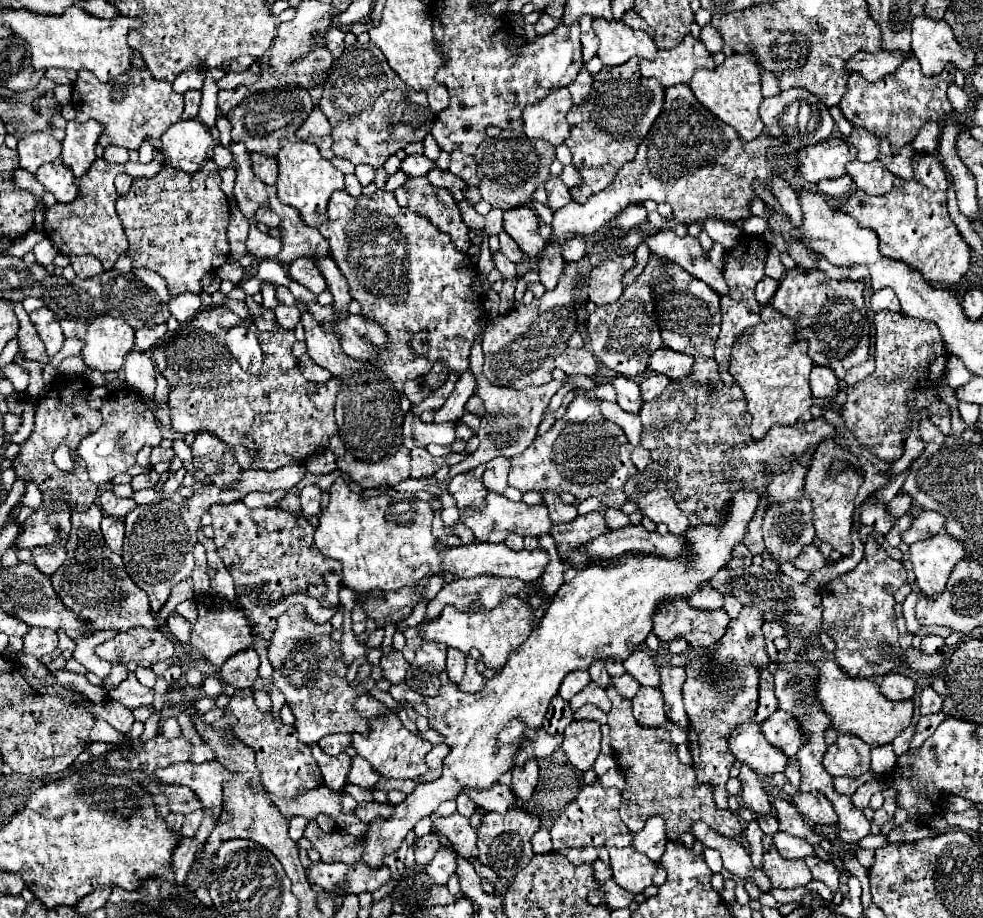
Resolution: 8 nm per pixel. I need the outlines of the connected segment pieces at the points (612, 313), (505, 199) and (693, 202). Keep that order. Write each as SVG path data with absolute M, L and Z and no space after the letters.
M651 254L645 272L631 286L625 288L621 298L615 304L599 306L589 316L587 330L589 330L589 338L591 338L591 352L595 354L595 358L603 366L615 370L621 376L627 376L627 378L629 376L631 378L645 376L647 374L647 360L649 360L651 352L661 348L661 334L659 334L659 326L655 322L653 290L651 290L649 282L657 276L665 276L663 260L665 258Z
M503 130L499 138L485 138L481 142L481 146L475 152L475 160L477 160L477 176L481 178L479 190L481 190L483 200L489 202L493 208L511 210L511 208L519 208L531 202L533 192L551 178L549 166L555 160L555 146L545 140L531 140L521 130Z
M687 84L665 88L665 106L653 122L647 138L639 144L637 158L627 162L615 180L601 192L591 194L585 204L571 202L557 210L553 218L553 234L595 234L599 228L619 216L629 204L647 200L667 202L673 208L673 220L693 224L697 220L721 218L729 222L747 220L751 216L749 202L757 198L751 182L759 178L765 186L769 180L791 180L799 174L797 150L789 144L769 138L765 132L751 140L739 140L737 132L705 110Z

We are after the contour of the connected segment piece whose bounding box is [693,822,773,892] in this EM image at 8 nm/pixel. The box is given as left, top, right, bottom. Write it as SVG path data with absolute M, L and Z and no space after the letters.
M695 822L693 824L693 836L697 840L701 840L705 846L717 850L721 854L721 858L723 858L723 868L727 872L731 872L733 876L737 876L737 878L751 878L759 886L761 892L769 892L773 888L771 880L767 878L767 874L761 868L753 866L747 848L739 840L725 838L719 832L711 830L703 822Z

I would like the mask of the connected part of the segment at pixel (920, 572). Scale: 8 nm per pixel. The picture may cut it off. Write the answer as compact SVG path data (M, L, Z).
M943 532L911 544L909 556L917 576L917 586L927 600L935 600L939 592L945 590L947 578L955 564L965 558L965 550L955 538Z

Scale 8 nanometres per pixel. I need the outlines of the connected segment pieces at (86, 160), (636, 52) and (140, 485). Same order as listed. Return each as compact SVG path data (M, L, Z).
M89 120L85 124L81 122L67 122L65 140L63 140L63 154L61 160L75 176L83 176L89 166L95 162L95 146L99 140L99 134L103 134L103 124Z
M595 18L593 32L599 38L597 56L605 66L625 64L629 58L655 58L657 46L651 36L643 30L631 30L623 22L607 22L603 18Z
M147 470L147 472L143 472L143 474L139 474L139 476L135 476L135 478L131 480L131 488L133 488L133 490L153 488L153 486L157 484L157 480L159 480L159 474L157 474L155 470Z

